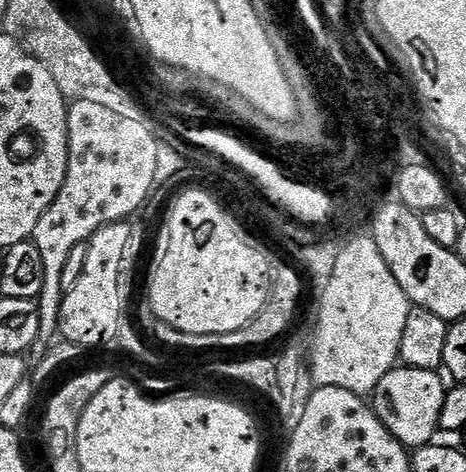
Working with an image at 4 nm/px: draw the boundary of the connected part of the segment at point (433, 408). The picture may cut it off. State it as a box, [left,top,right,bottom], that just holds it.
[374,366,447,448]

